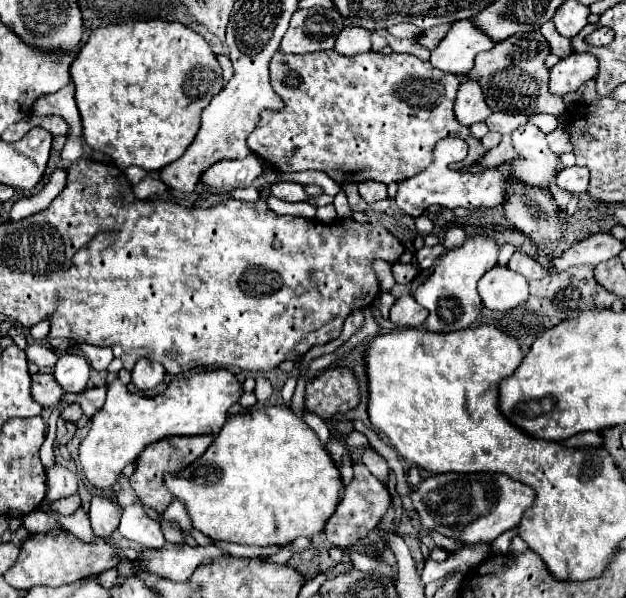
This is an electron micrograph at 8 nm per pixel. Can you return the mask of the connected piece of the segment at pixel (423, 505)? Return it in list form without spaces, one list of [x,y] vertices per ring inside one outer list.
[[[441,473],[425,479],[411,495],[415,509],[419,511],[421,523],[427,531],[435,529],[451,539],[463,541],[463,543],[491,543],[495,537],[499,537],[503,531],[509,531],[519,525],[523,513],[533,505],[535,491],[527,487],[521,481],[511,479],[503,473]]]

